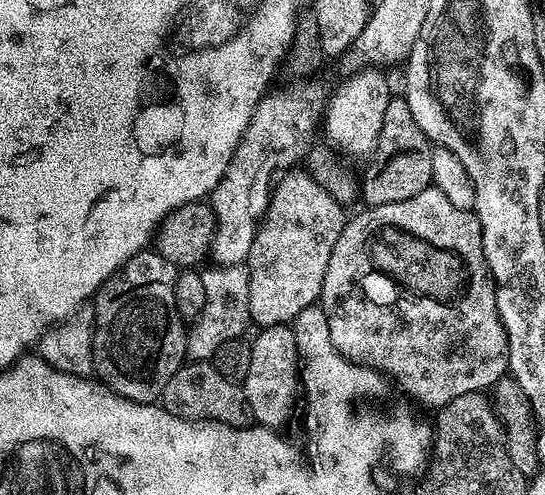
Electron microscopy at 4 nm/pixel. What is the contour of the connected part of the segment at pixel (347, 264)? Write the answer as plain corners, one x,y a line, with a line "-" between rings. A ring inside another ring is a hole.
435,186
424,188
422,192
403,198
401,202
374,204
364,210
366,212
359,213
354,220
353,217
346,219
343,234
339,234
339,242
335,242
335,250
331,250
331,258
327,258
327,270
323,274
319,303
323,314
327,314
327,330
331,330
331,342
335,350
339,350
344,360
350,360
353,364
365,364
384,374
411,399
418,400
423,407
433,408
432,410
444,408
463,394
492,389
509,372
509,346
504,322
497,309
497,290
483,252
481,223
477,213
455,206
455,202
451,202
451,198
447,198
447,194
443,194

